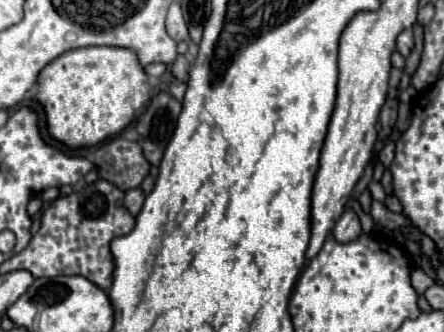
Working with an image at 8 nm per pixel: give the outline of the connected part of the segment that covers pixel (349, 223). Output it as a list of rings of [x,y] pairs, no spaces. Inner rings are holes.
[[[345,210],[343,216],[339,218],[339,222],[333,228],[335,240],[339,240],[339,242],[351,242],[351,240],[359,238],[359,234],[361,234],[361,224],[359,224],[357,214],[353,210]]]

